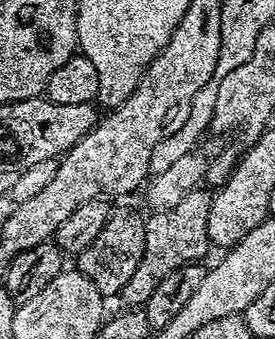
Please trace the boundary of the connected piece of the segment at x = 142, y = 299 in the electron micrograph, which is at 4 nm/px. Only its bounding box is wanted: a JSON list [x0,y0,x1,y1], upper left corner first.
[120,188,212,307]

